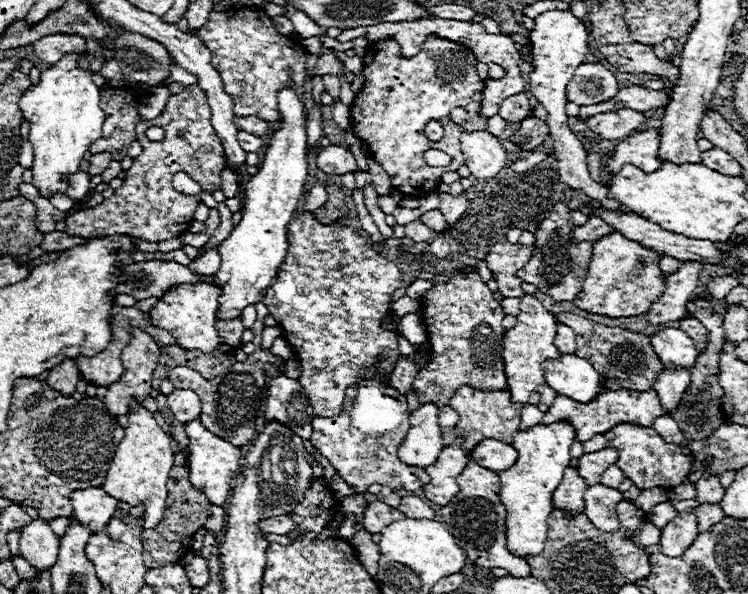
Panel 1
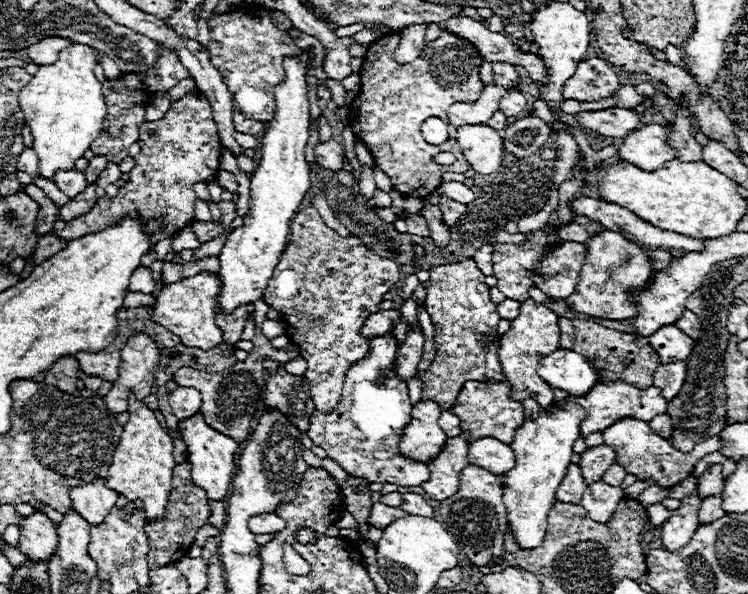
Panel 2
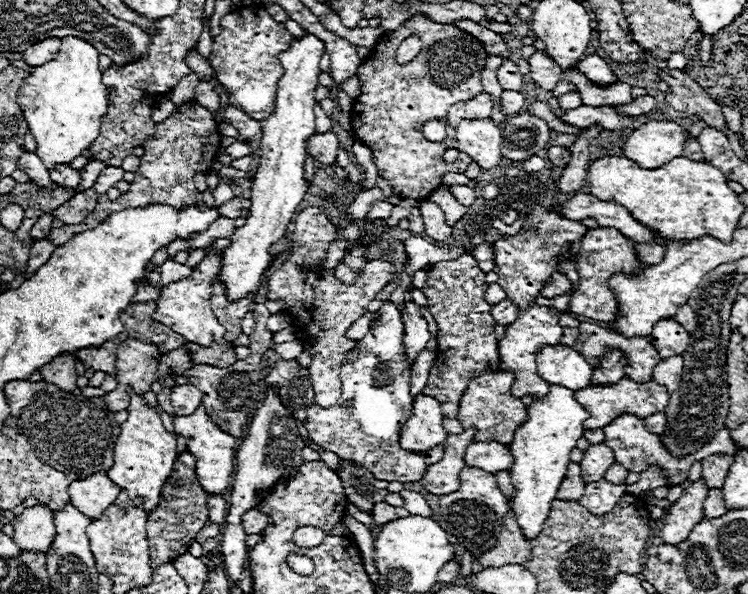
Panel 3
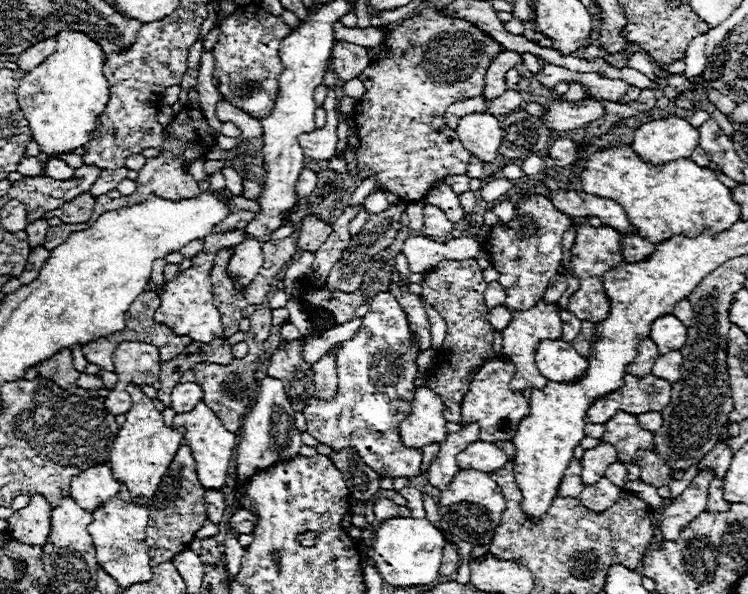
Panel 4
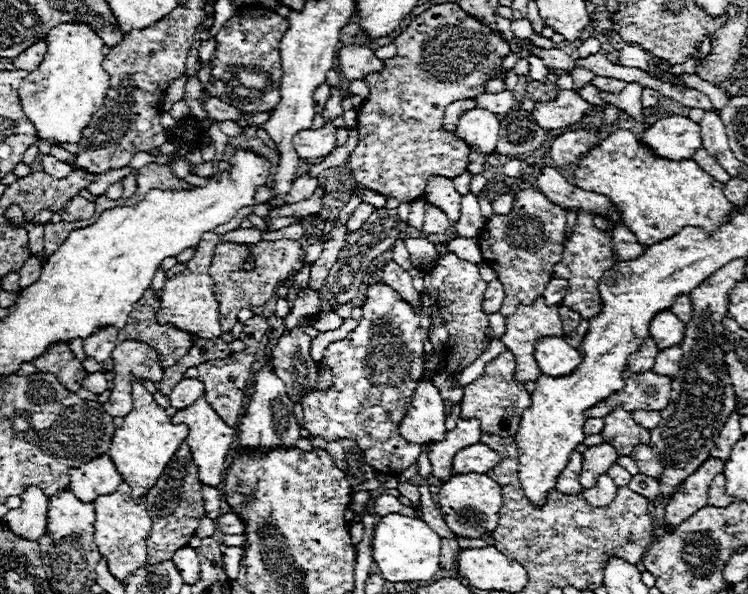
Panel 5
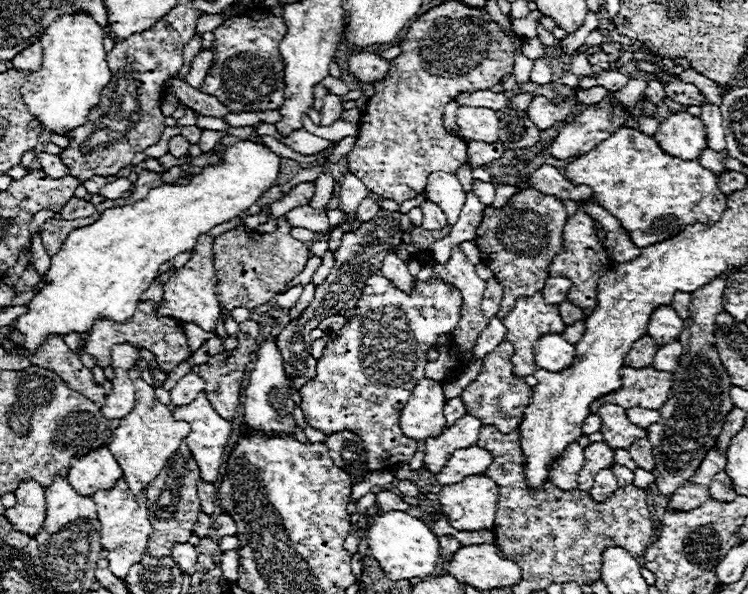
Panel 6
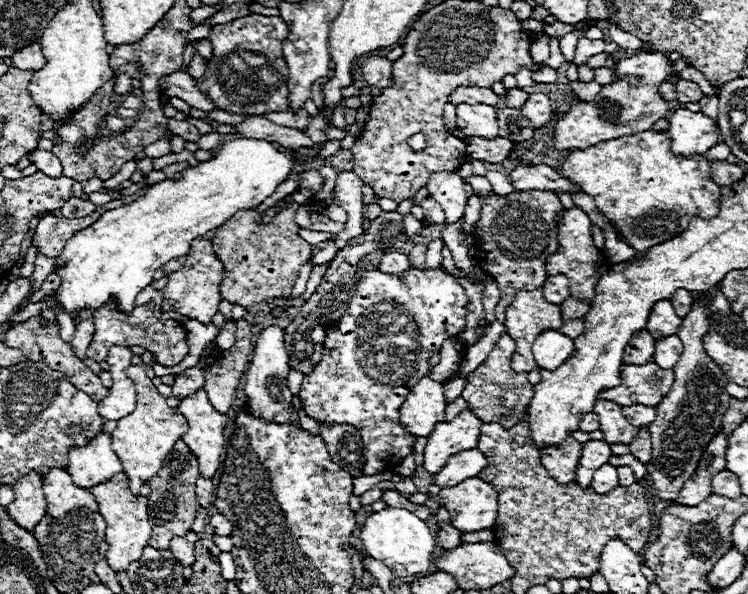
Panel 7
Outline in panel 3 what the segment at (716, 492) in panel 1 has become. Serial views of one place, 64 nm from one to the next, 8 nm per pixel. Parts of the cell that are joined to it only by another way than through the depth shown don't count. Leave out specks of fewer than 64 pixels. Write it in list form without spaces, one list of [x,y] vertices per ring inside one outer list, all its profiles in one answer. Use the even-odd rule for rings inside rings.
[[[712,454],[708,458],[702,460],[702,480],[706,482],[708,490],[710,488],[722,488],[724,484],[724,478],[726,478],[726,472],[730,468],[730,462],[732,462],[732,456],[730,454]]]

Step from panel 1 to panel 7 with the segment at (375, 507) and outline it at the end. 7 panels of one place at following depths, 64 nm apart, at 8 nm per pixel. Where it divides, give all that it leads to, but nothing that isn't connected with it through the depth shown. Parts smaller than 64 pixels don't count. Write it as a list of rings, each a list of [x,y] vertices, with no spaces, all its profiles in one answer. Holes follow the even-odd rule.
[[[386,490],[382,494],[382,500],[386,502],[388,508],[406,508],[406,498],[396,490]]]

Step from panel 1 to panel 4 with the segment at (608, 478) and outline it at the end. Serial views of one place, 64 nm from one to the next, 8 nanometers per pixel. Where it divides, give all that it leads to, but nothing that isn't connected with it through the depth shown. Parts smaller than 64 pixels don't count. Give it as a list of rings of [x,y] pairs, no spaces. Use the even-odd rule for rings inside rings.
[[[614,462],[614,464],[610,464],[610,468],[606,470],[606,474],[604,474],[612,484],[618,484],[620,488],[628,482],[628,474],[626,474],[626,468],[624,468],[624,464],[620,464],[620,462]]]

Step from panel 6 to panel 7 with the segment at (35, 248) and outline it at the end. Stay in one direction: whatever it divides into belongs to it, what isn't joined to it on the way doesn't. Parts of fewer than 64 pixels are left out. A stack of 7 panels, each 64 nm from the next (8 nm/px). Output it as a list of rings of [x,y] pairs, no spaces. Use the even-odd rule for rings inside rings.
[[[38,252],[36,260],[34,260],[34,274],[32,274],[34,284],[32,284],[32,290],[42,286],[42,282],[48,278],[48,274],[52,274],[52,268],[54,268],[54,258],[48,258],[48,256]]]

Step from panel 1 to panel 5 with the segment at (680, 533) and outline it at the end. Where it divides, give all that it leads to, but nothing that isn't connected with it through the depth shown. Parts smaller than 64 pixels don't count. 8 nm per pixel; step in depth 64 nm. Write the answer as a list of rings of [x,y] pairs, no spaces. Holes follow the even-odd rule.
[[[708,458],[702,468],[698,468],[694,474],[686,478],[684,490],[680,490],[670,502],[666,504],[666,514],[664,514],[664,524],[668,526],[678,526],[690,516],[698,512],[698,508],[704,508],[708,504],[708,486],[716,474],[724,470],[724,464],[720,460]]]

